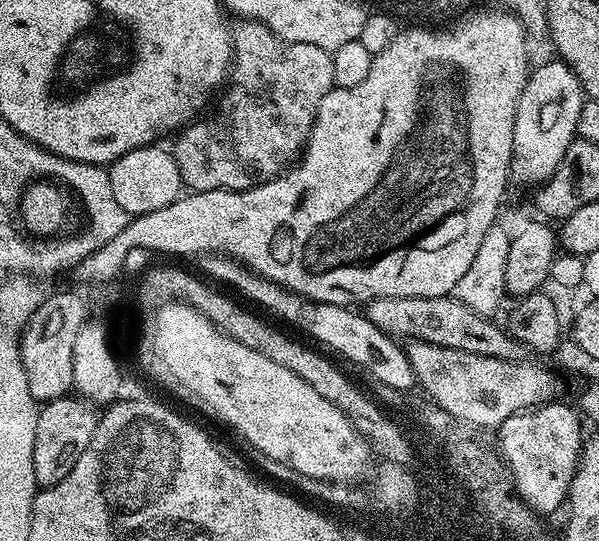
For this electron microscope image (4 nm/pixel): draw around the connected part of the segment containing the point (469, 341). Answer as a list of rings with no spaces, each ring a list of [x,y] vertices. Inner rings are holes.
[[[453,295],[436,298],[376,298],[365,305],[364,315],[384,334],[393,336],[399,342],[419,340],[432,346],[444,346],[452,350],[464,350],[468,354],[480,354],[488,358],[525,361],[528,349],[516,338],[510,336],[489,316],[468,310]]]

